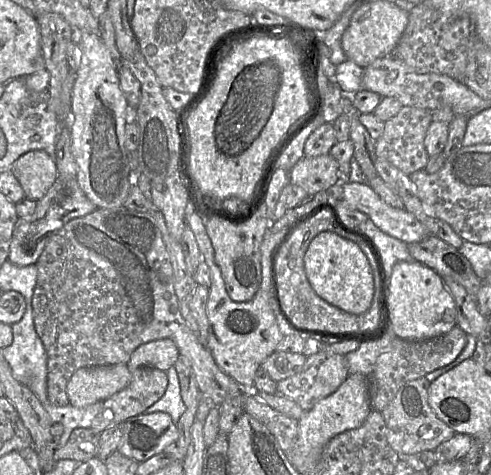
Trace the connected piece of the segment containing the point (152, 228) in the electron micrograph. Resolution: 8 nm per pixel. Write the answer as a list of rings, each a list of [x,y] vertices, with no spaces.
[[[124,205],[114,208],[96,209],[84,217],[75,218],[65,224],[61,229],[53,232],[46,240],[45,247],[39,259],[36,262],[37,280],[31,300],[32,313],[34,318],[34,327],[37,335],[41,339],[47,353],[47,396],[48,400],[55,406],[66,406],[69,404],[66,387],[69,379],[78,369],[84,367],[95,367],[113,364],[127,364],[132,353],[140,345],[150,341],[160,339],[171,339],[177,345],[181,355],[185,356],[191,363],[196,377],[199,391],[201,394],[212,399],[217,408],[223,403],[227,396],[241,396],[242,407],[245,412],[250,414],[256,420],[261,422],[275,437],[281,449],[288,452],[298,437],[298,420],[290,418],[281,412],[271,408],[262,402],[254,391],[244,390],[234,379],[224,373],[216,364],[208,348],[200,344],[195,334],[190,330],[186,321],[181,315],[177,296],[173,285],[173,268],[170,262],[169,254],[163,242],[162,234],[156,224],[154,217],[149,212],[139,212],[126,208]]]

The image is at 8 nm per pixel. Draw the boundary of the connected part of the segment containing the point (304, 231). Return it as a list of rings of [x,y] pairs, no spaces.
[[[318,213],[303,220],[289,240],[278,251],[275,267],[278,296],[283,310],[296,325],[306,328],[325,329],[343,334],[377,333],[383,320],[382,316],[378,319],[375,317],[377,313],[380,313],[379,304],[369,315],[365,313],[355,315],[327,303],[311,287],[304,270],[304,255],[311,241],[324,231],[334,232],[349,240],[352,236],[351,233],[337,227],[328,213]]]

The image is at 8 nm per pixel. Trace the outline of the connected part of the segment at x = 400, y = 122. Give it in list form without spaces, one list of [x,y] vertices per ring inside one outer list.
[[[403,106],[397,115],[385,122],[383,134],[375,141],[376,156],[385,159],[407,175],[424,169],[430,158],[424,140],[432,122],[431,111],[413,106]]]

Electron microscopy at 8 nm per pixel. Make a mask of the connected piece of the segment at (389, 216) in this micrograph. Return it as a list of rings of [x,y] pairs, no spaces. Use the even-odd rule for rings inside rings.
[[[348,182],[337,187],[335,200],[344,200],[351,208],[364,213],[382,232],[406,244],[419,242],[430,235],[425,226],[405,208],[386,204],[368,183]]]

